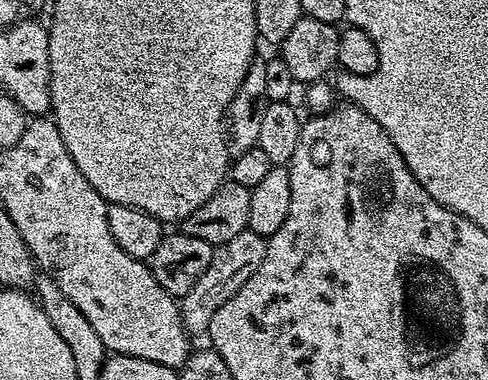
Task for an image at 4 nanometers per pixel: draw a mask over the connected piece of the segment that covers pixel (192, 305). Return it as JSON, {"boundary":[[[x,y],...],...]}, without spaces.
{"boundary":[[[245,229],[235,235],[235,239],[214,248],[207,271],[199,275],[199,283],[195,283],[195,287],[191,287],[191,291],[187,291],[187,295],[179,301],[181,322],[185,325],[186,333],[208,334],[211,319],[215,319],[215,311],[219,311],[219,307],[223,307],[223,303],[227,303],[227,299],[231,299],[231,295],[235,295],[235,291],[239,291],[239,287],[243,287],[243,283],[255,275],[255,271],[259,271],[259,263],[263,263],[265,254],[265,243],[266,238]]]}

